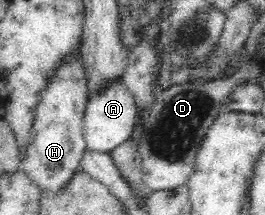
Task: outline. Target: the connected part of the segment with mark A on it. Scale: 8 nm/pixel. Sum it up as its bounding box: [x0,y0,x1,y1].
[82,76,137,152]

